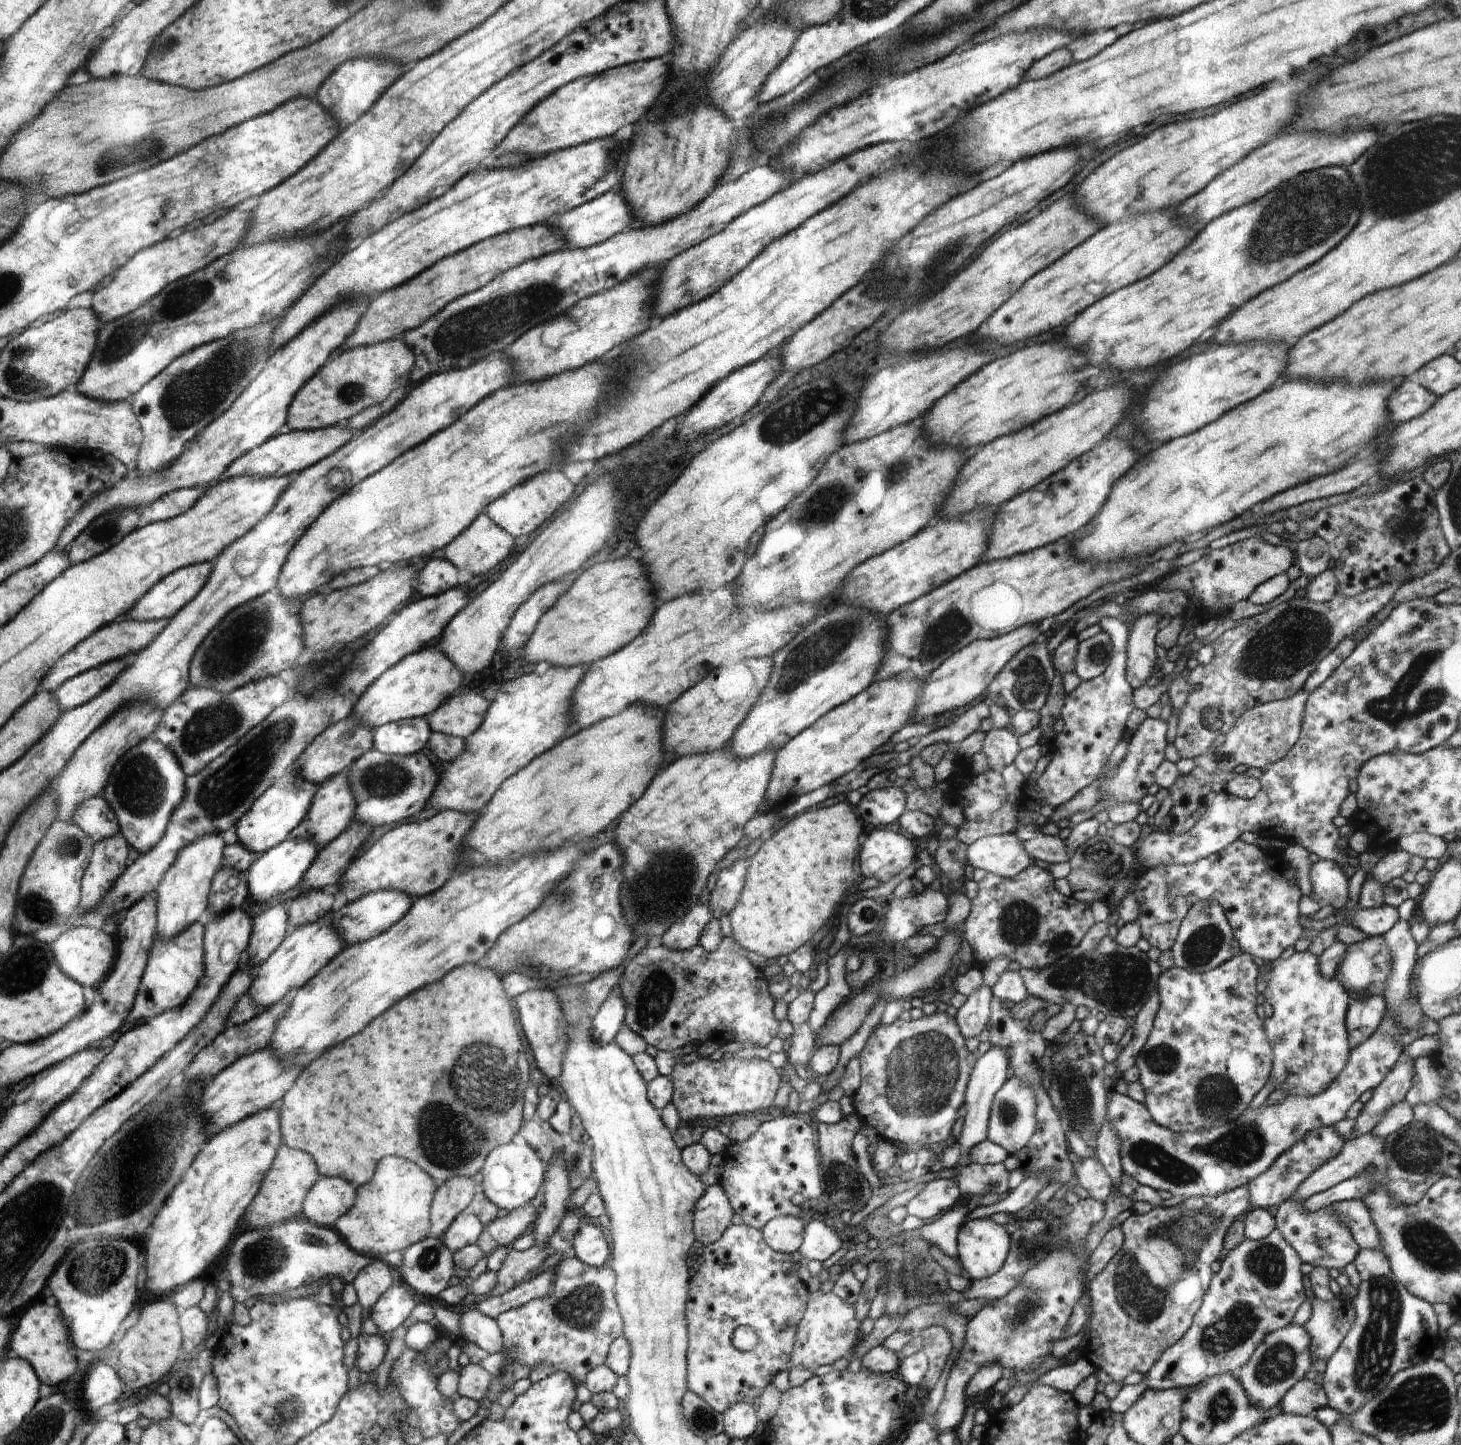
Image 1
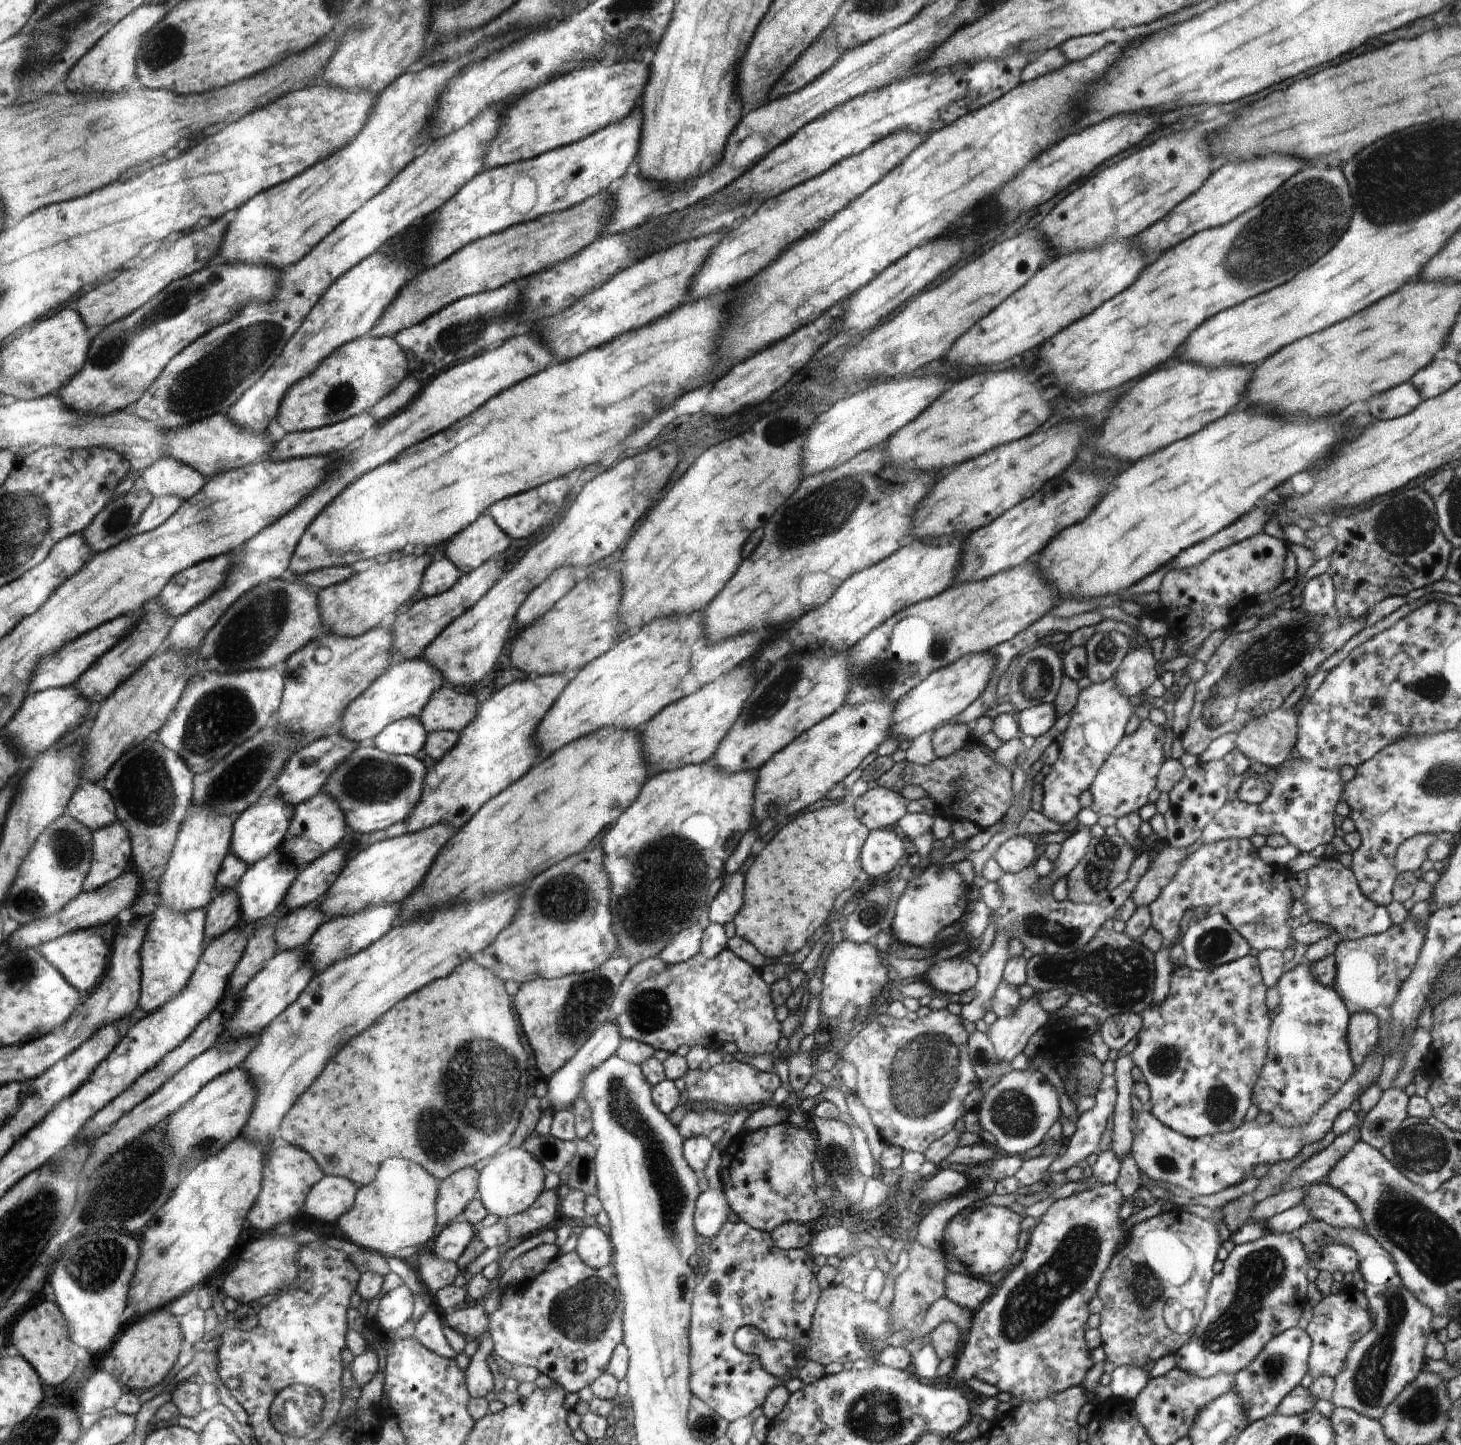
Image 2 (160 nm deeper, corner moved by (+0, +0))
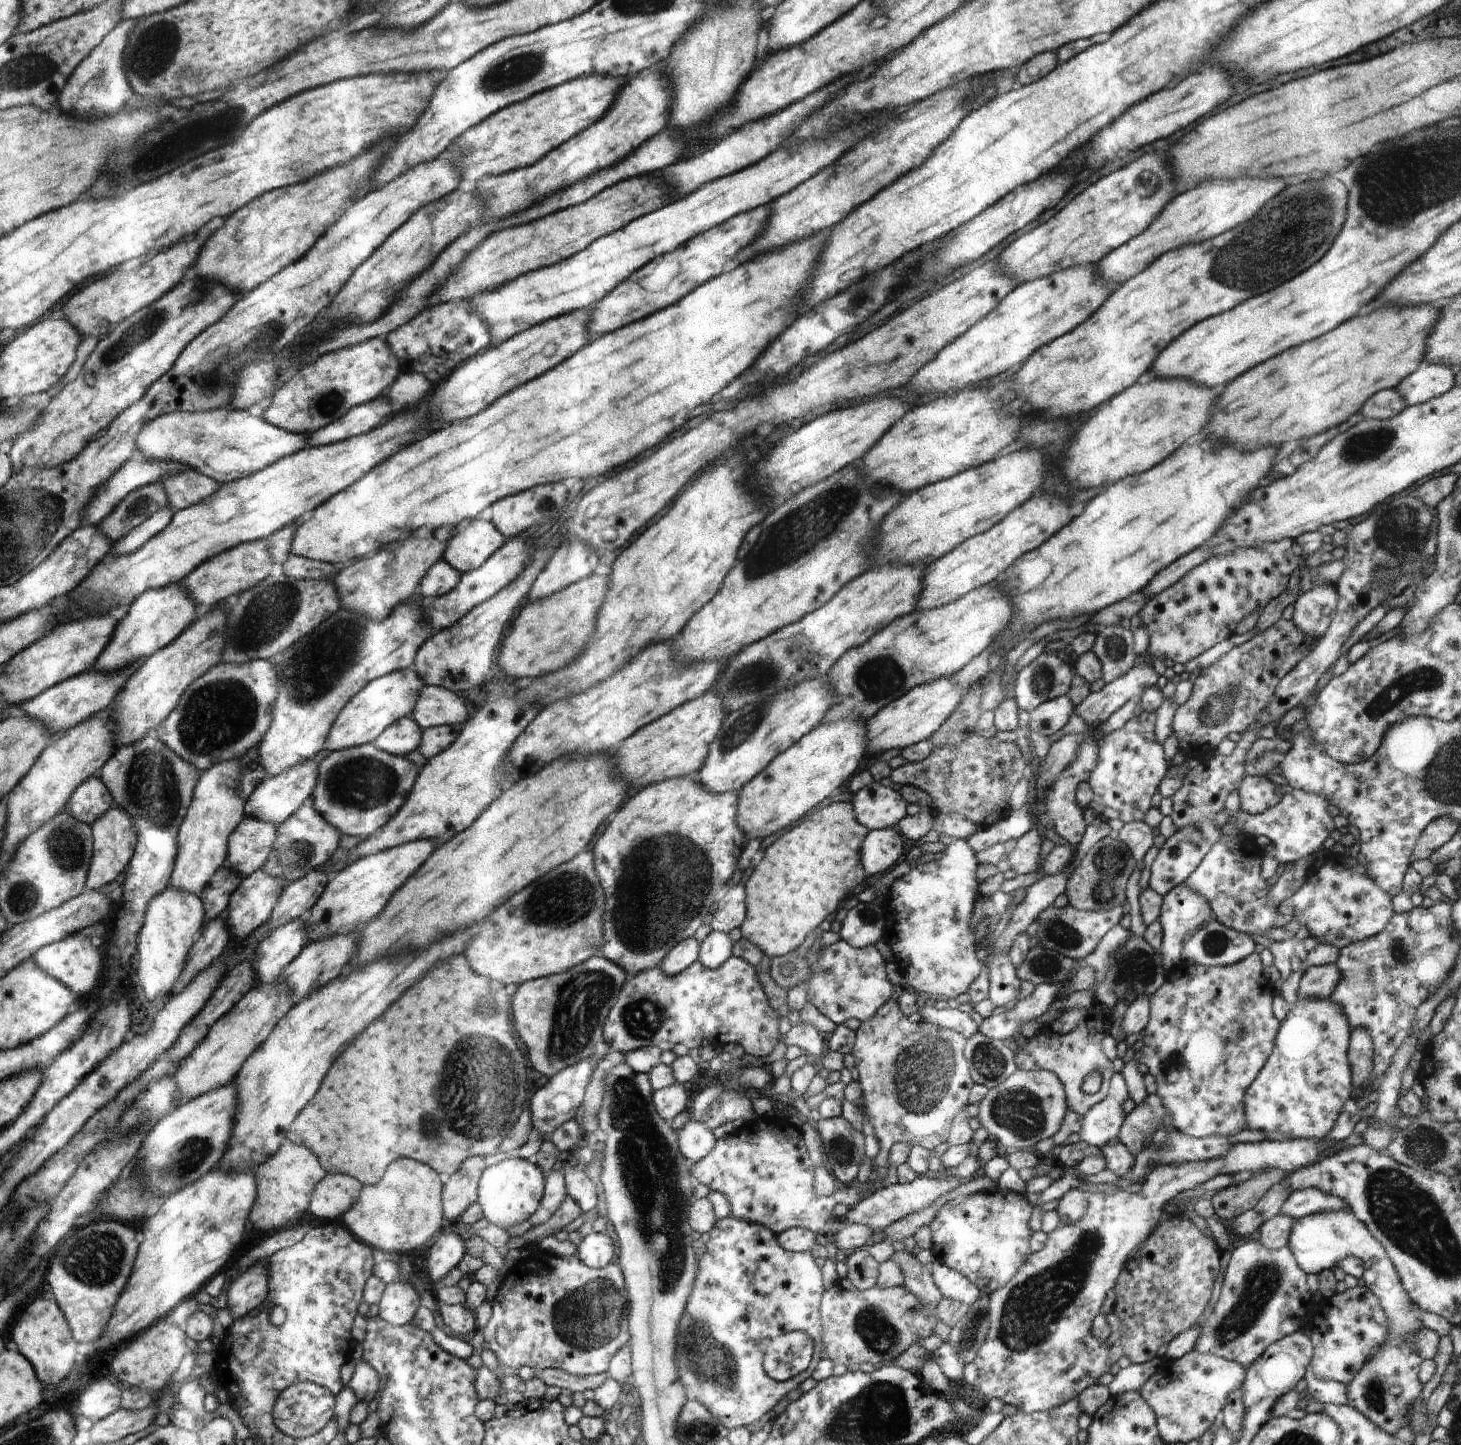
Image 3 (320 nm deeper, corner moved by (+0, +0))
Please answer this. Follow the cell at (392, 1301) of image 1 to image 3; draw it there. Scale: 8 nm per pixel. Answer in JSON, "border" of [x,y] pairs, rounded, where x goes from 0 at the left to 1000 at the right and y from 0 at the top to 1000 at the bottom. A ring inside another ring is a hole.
{"border":[[[277,885],[265,889],[259,901],[260,909],[259,910],[268,917],[272,918],[277,917],[283,912],[287,904],[286,895],[286,893]]]}

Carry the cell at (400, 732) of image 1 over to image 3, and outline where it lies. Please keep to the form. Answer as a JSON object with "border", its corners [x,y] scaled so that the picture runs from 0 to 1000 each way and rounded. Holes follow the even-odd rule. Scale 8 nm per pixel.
{"border":[[[282,496],[275,496],[258,509],[256,516],[263,520],[277,524],[277,522],[287,517],[287,509],[289,509],[287,502]]]}

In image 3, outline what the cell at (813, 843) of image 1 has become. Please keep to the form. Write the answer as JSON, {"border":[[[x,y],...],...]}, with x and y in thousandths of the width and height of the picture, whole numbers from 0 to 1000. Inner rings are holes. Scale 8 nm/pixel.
{"border":[[[577,555],[569,556],[554,563],[554,565],[549,566],[546,572],[538,574],[526,586],[522,596],[516,601],[510,612],[513,631],[507,644],[508,648],[520,655],[523,661],[535,662],[545,657],[550,649],[575,627],[580,617],[583,617],[593,607],[589,597],[589,584],[595,574],[587,567],[585,563],[583,556]]]}

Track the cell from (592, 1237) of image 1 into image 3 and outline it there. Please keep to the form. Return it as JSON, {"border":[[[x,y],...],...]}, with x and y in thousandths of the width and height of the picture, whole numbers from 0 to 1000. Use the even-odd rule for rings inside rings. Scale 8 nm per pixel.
{"border":[[[415,853],[402,854],[395,862],[394,869],[404,878],[413,878],[420,872],[420,860]]]}

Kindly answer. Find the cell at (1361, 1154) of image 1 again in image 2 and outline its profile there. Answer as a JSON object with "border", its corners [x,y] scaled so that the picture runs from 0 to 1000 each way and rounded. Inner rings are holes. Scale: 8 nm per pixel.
{"border":[[[895,820],[890,823],[876,824],[873,827],[869,827],[868,829],[858,833],[858,835],[856,837],[856,844],[864,848],[871,842],[884,837],[892,830],[896,821],[897,820]]]}

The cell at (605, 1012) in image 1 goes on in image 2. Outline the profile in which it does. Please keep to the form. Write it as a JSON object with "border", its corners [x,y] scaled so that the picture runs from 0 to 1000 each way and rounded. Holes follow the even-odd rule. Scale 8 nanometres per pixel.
{"border":[[[418,706],[415,709],[409,711],[407,713],[407,716],[400,722],[398,727],[383,741],[374,747],[375,755],[372,761],[372,765],[376,764],[375,765],[378,765],[381,769],[381,767],[387,767],[387,765],[390,765],[393,761],[396,761],[399,755],[400,745],[402,745],[404,742],[411,738],[418,731],[422,729],[422,725],[425,722],[425,719],[425,715],[421,707]]]}

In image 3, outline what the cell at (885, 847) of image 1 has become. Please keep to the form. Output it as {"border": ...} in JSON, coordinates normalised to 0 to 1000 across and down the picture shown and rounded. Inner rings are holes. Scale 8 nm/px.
{"border":[[[611,573],[597,574],[594,575],[590,583],[590,599],[592,605],[606,604],[619,590],[619,583],[615,576]]]}

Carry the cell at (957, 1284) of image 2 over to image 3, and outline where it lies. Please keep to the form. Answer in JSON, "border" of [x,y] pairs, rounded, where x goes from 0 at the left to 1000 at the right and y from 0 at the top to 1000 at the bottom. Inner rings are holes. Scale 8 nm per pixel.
{"border":[[[638,873],[635,879],[640,890],[644,893],[645,898],[661,901],[664,904],[672,896],[669,889],[661,886],[658,881],[654,880],[644,873]]]}

